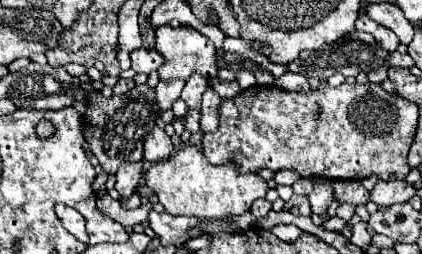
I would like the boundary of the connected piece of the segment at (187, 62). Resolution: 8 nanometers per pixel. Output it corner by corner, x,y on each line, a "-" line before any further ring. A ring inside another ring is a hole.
158,26
156,28
156,50
164,56
164,64
158,68
158,78
160,80
170,80
170,78
180,78
188,80
192,74
202,74
204,78
214,78
218,74
216,66
216,48
212,40
202,36
194,28
172,28
172,26

